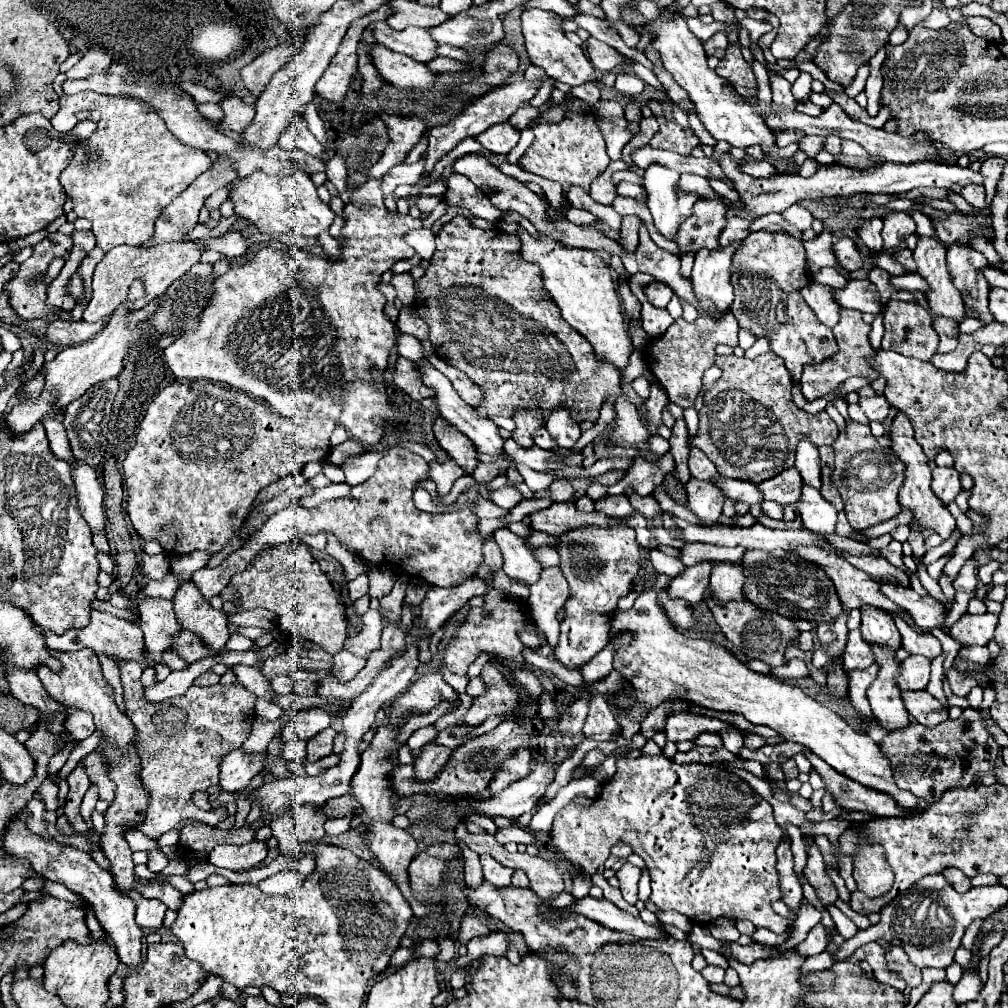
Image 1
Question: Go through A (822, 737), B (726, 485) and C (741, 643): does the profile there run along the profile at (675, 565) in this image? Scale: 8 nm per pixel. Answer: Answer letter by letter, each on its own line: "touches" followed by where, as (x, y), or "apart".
A: touches (664, 574)
B: apart
C: apart

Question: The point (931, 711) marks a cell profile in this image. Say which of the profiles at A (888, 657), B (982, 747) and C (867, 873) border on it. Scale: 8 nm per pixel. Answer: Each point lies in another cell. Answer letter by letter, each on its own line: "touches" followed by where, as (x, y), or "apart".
A: touches (905, 706)
B: touches (927, 726)
C: apart

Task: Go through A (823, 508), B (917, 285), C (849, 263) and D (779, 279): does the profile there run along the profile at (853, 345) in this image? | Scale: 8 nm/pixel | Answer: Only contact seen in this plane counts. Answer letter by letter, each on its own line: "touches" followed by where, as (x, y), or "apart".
A: apart
B: apart
C: apart
D: touches (824, 359)

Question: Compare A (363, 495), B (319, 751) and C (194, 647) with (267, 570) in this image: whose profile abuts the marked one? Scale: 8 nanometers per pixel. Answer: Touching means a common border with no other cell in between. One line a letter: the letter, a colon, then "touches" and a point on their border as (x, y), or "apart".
A: touches (244, 566)
B: apart
C: apart

